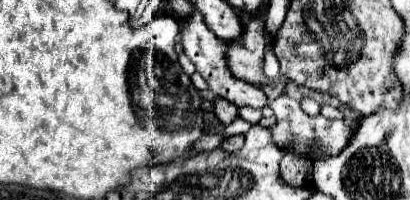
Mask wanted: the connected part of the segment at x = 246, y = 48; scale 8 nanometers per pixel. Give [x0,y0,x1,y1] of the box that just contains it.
[228,16,284,100]

